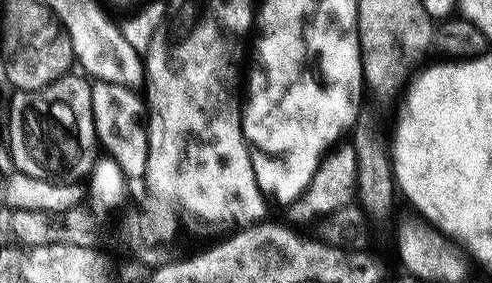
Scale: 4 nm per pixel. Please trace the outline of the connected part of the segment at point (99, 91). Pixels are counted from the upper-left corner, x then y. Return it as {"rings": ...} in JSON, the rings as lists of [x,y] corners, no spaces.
{"rings":[[[97,81],[91,82],[90,92],[94,131],[98,134],[101,148],[110,159],[116,161],[116,165],[120,165],[127,180],[145,180],[148,165],[148,133],[146,132],[148,116],[143,96],[129,87]]]}

